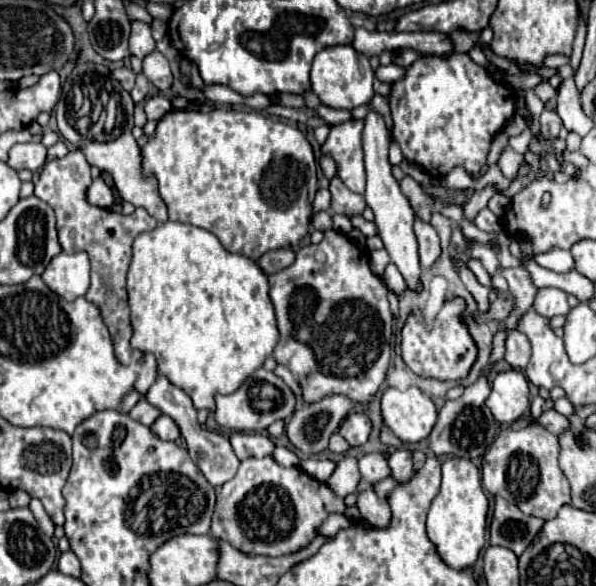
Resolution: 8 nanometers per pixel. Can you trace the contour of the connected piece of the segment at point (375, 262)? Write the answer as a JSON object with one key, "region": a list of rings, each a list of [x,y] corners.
{"region":[[[374,250],[374,252],[370,254],[370,268],[372,268],[374,274],[378,274],[378,276],[384,274],[384,268],[388,266],[388,262],[390,262],[390,258],[388,258],[386,250]]]}

